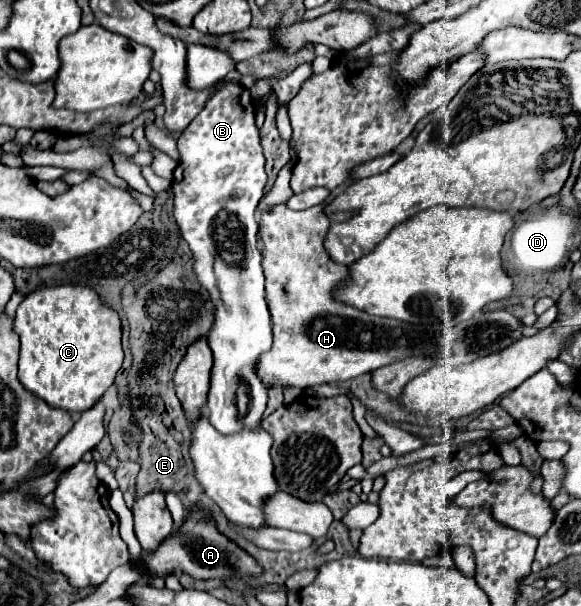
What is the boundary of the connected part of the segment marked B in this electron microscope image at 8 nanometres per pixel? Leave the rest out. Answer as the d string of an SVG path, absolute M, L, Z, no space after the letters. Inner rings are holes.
M223 84L217 94L211 96L203 112L187 126L179 136L181 164L175 168L173 180L173 216L181 226L183 238L187 240L195 256L195 274L203 288L209 290L215 304L215 324L209 336L209 348L213 350L213 370L211 370L211 390L209 390L209 422L221 434L237 434L243 428L257 430L261 426L261 416L267 404L267 388L255 376L255 360L261 352L271 348L271 316L265 302L265 276L261 268L261 252L257 248L255 210L263 198L263 188L267 182L265 156L259 144L259 130L255 126L255 104L249 92L239 92L235 84ZM225 248L243 248L243 258L235 262L227 258Z

